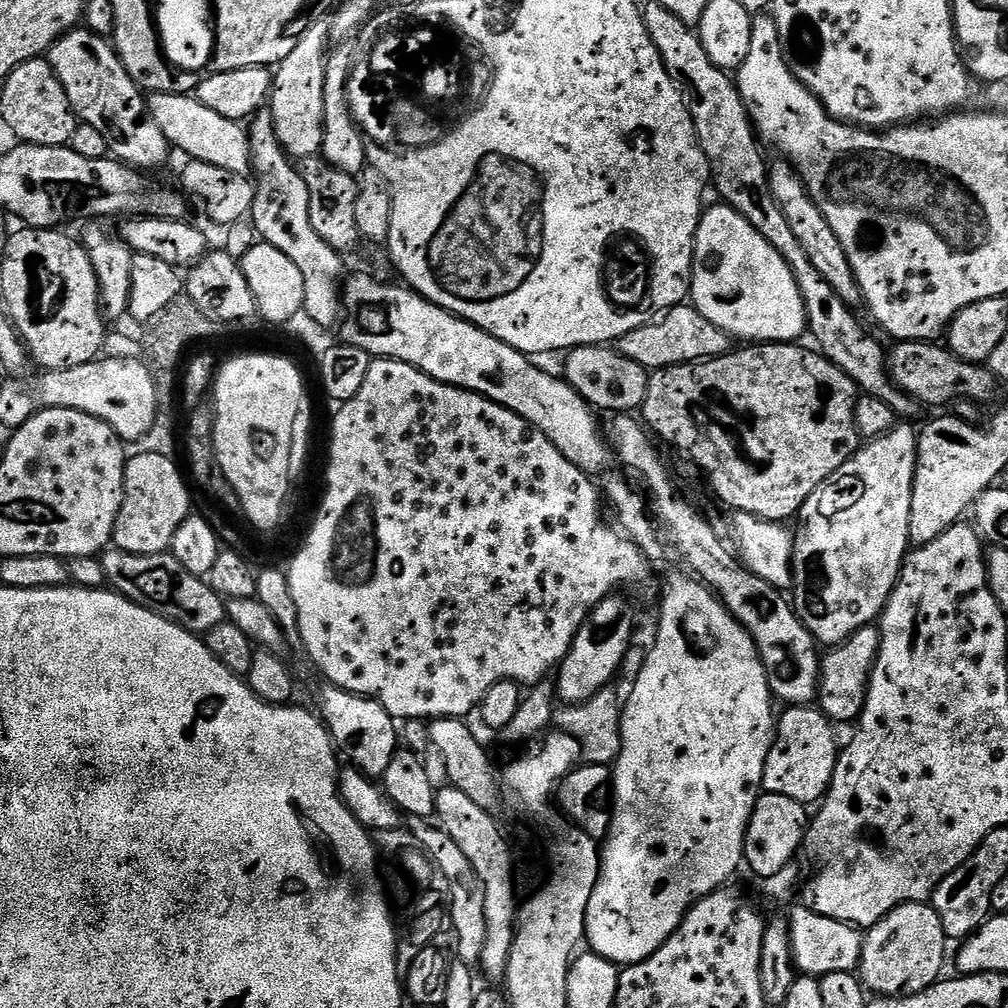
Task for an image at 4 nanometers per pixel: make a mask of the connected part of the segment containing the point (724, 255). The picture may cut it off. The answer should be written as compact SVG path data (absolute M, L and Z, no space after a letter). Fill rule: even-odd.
M716 202L716 205L713 206L712 209L709 207L707 211L703 213L700 217L700 225L698 226L698 230L696 231L696 245L694 246L694 250L692 251L692 287L690 289L690 300L691 303L695 306L697 310L702 314L702 318L706 318L710 322L714 322L714 326L718 326L724 332L728 333L729 337L735 338L736 336L740 340L740 342L796 342L801 338L800 335L805 335L806 329L808 327L808 315L806 314L806 310L804 309L804 303L802 302L802 294L798 290L798 282L794 278L794 274L790 270L790 266L787 262L782 258L782 254L778 254L778 250L774 250L774 246L770 242L766 242L766 238L762 238L762 234L758 234L758 230L754 230L754 226L750 226L750 222L746 222L746 218L742 218L742 214L738 214L738 210L734 210L729 206L729 204L725 204L723 202Z

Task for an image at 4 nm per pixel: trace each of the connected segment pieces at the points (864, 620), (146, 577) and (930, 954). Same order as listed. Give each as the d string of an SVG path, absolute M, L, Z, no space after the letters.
M900 422L892 427L885 436L879 436L877 440L867 441L821 488L814 490L814 494L810 494L810 498L806 498L806 502L800 507L798 513L800 529L798 527L795 529L794 543L792 545L792 583L794 585L794 593L796 592L794 607L797 616L800 617L800 621L812 631L812 637L821 645L835 646L840 644L843 640L848 640L849 637L853 636L858 629L867 628L873 622L879 621L880 613L884 611L886 602L898 582L900 569L904 566L904 558L910 548L908 538L910 502L912 501L912 491L914 490L916 455L918 454L918 446L916 445L918 432L915 427L913 429L912 427L911 423Z
M115 546L109 547L99 557L107 587L120 595L182 626L188 632L203 634L214 630L218 622L225 620L225 597L219 596L207 579L195 576L174 558L171 551L162 554L130 554Z
M924 902L901 904L867 929L858 969L859 979L865 989L877 997L918 994L941 979L944 944L944 927L931 906Z

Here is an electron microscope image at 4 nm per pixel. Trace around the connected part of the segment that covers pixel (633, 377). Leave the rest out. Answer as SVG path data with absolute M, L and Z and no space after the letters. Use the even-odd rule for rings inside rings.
M589 346L571 349L563 357L563 379L593 409L604 414L632 414L643 409L648 389L649 369L626 358L612 346Z

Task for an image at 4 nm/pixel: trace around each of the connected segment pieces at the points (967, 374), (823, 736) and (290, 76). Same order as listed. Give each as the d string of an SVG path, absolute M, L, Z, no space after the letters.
M902 340L891 349L888 367L892 381L921 405L947 404L952 406L957 401L973 400L985 402L996 392L998 381L992 375L992 369L984 364L968 364L962 358L949 352L947 347L926 340Z
M788 706L774 724L770 754L764 767L765 793L773 792L805 806L815 805L828 793L836 769L836 732L831 720L816 706Z
M316 22L312 27L306 30L306 34L300 37L298 46L294 46L294 50L290 50L290 54L286 54L286 58L281 60L278 67L275 69L272 78L272 95L270 97L270 111L272 113L272 121L274 122L274 130L278 134L278 142L284 147L284 152L289 158L296 162L303 162L319 157L321 155L320 147L322 146L322 126L324 119L322 118L322 90L326 86L326 66L328 65L328 57L330 55L330 28L327 23Z

